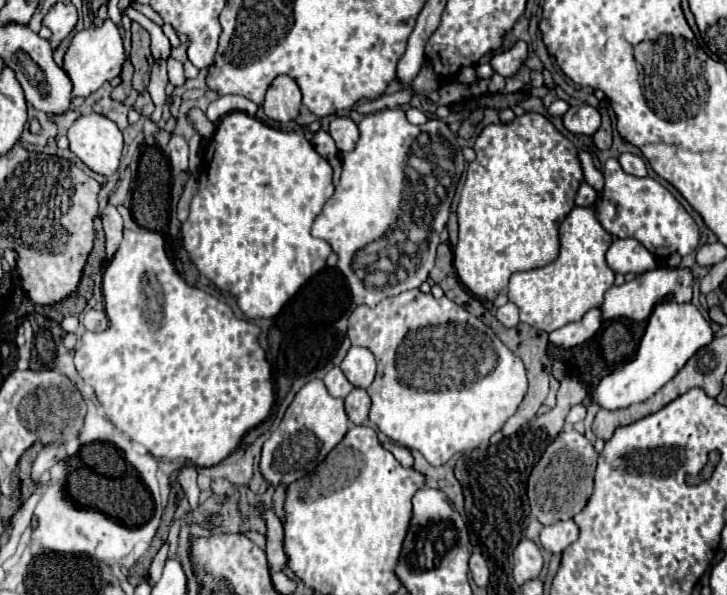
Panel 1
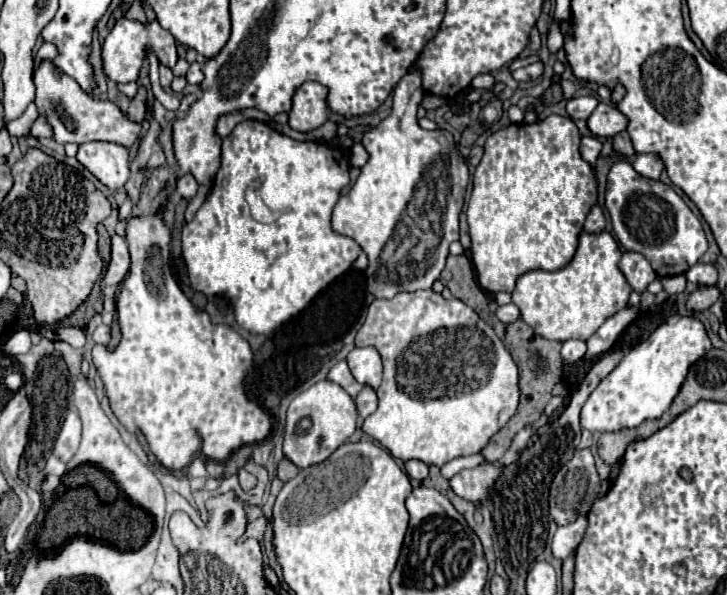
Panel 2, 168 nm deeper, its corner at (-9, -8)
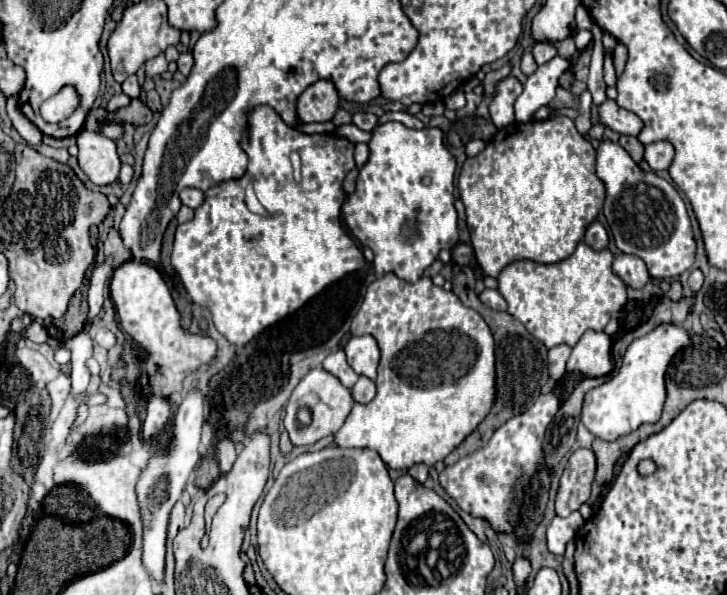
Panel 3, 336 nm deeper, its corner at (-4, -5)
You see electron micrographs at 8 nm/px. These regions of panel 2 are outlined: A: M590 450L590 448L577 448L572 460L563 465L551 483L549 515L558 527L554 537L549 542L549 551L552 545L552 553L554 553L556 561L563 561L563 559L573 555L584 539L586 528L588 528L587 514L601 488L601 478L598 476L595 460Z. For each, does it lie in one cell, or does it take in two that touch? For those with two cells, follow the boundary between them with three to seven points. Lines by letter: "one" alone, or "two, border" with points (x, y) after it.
A: two, border (586, 514), (582, 513), (572, 522), (558, 526)

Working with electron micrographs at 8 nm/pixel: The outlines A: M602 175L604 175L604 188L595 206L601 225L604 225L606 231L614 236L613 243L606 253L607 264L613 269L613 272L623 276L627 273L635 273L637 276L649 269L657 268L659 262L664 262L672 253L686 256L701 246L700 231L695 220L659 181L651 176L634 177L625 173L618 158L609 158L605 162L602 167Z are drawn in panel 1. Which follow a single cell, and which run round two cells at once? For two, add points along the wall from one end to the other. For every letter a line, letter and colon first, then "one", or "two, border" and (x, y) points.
A: two, border (614, 238), (630, 237), (638, 240), (659, 261)

